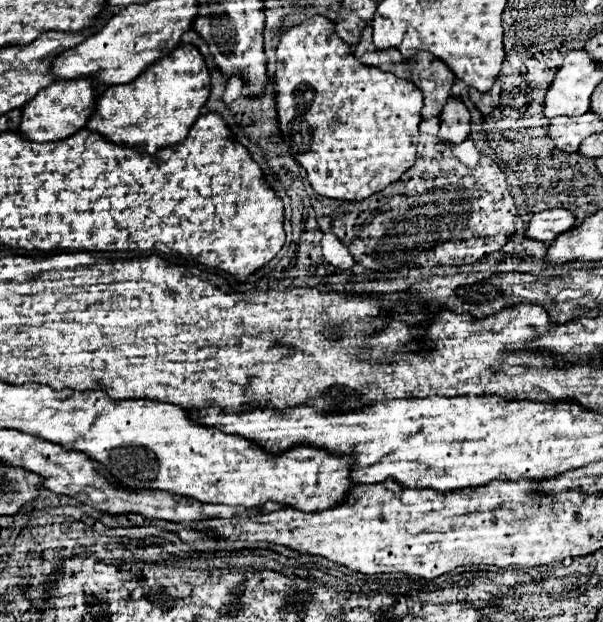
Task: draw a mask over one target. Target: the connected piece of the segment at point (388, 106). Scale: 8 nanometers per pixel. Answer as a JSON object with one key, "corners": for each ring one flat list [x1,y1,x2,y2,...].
{"corners":[[313,16,283,32,277,46,275,84,281,134,289,142,299,166,305,168,317,194,337,200,365,200,399,180,415,164,423,94,415,84,391,72,363,66,353,56,351,46,335,34,333,22,325,16]]}

